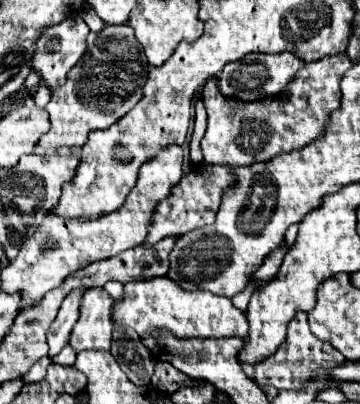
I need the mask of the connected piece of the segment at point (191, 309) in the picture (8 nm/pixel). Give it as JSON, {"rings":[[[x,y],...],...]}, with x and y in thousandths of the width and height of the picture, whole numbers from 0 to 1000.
{"rings":[[[464,683],[436,693],[386,693],[375,703],[347,703],[347,743],[314,752],[314,797],[375,812],[386,827],[425,812],[469,812],[503,837],[614,837],[658,832],[681,837],[692,802],[669,767],[658,767],[636,738],[586,723],[519,723],[492,713]]]}

